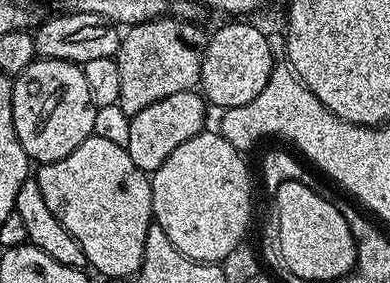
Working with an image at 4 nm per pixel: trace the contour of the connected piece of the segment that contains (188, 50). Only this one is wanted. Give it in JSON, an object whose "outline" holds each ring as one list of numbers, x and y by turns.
{"outline":[[166,16,163,18,156,18,150,22,144,22,138,26,128,27,124,31,123,37,121,39,121,47,117,49,115,55,117,63,119,64,119,77,120,77,120,87,119,87,119,100,117,105,121,107,121,111,124,114,130,116,143,112,143,108,147,108,147,104,155,104,155,100,163,100,163,96,171,96,171,92,179,92,180,90,191,90,194,89,201,81,201,69,203,68,203,56,205,55,205,44,207,41,206,31,201,31,202,27,196,22,184,22,182,18,174,18,172,16]]}

